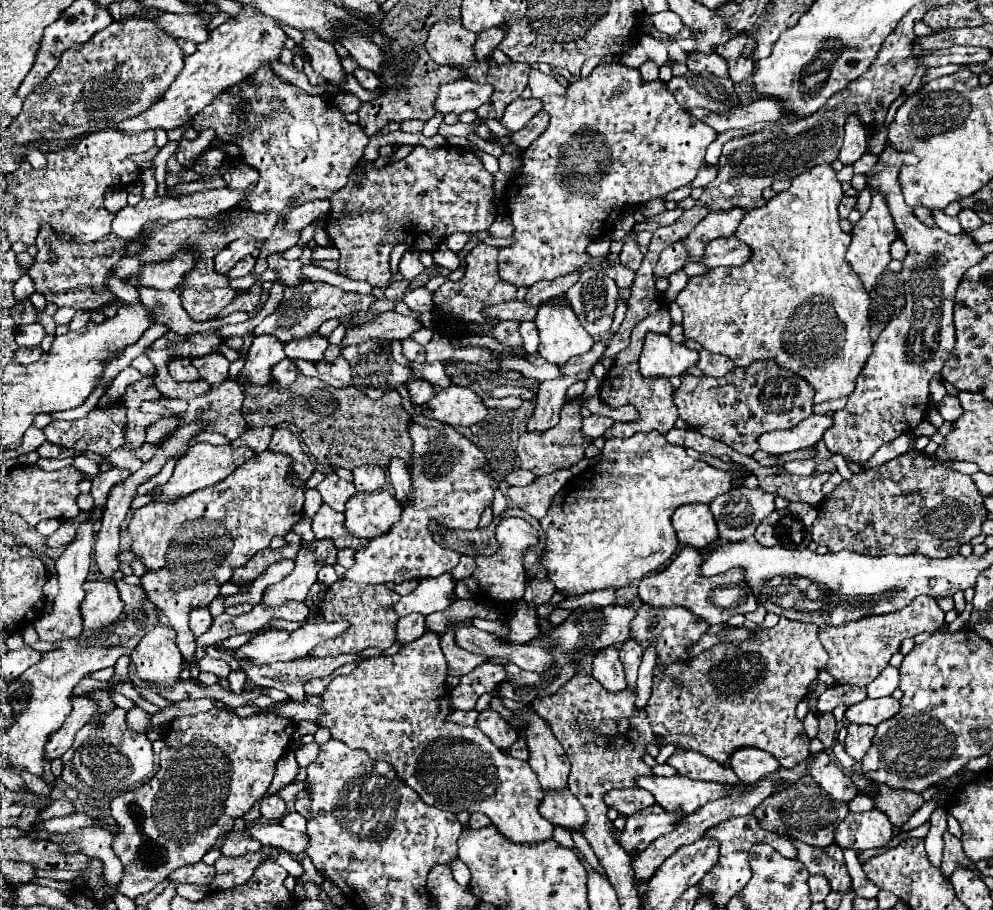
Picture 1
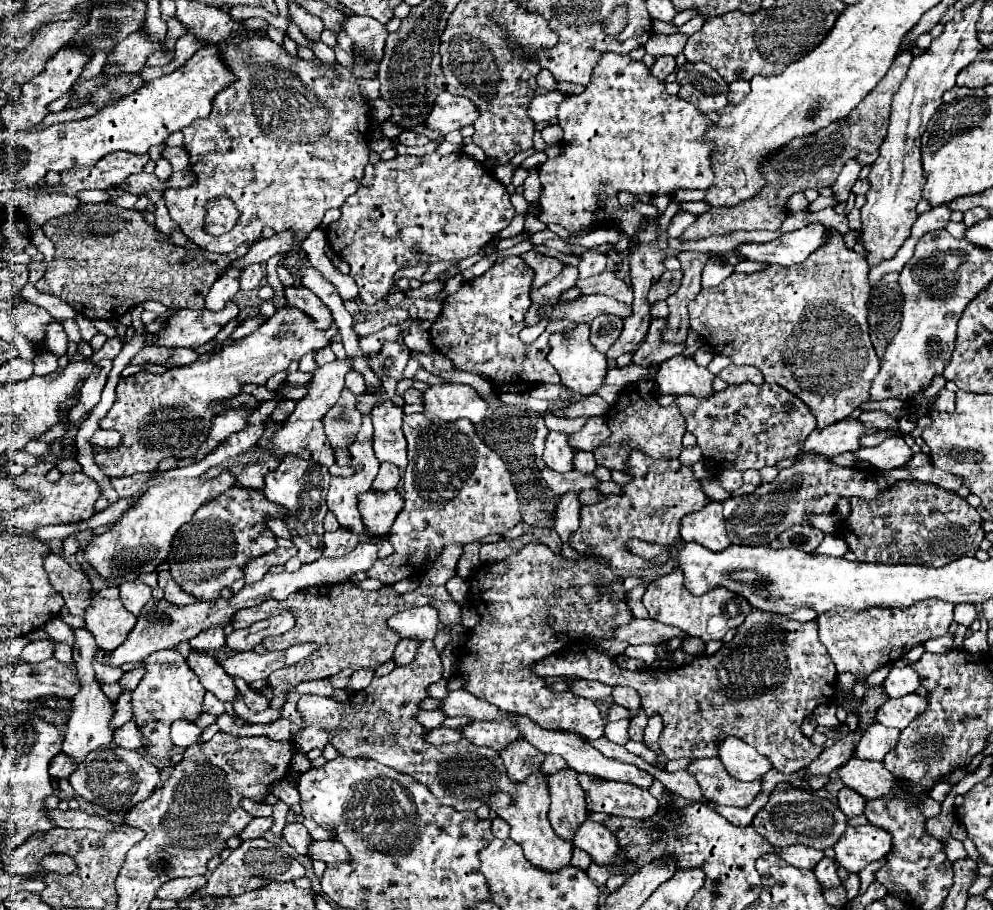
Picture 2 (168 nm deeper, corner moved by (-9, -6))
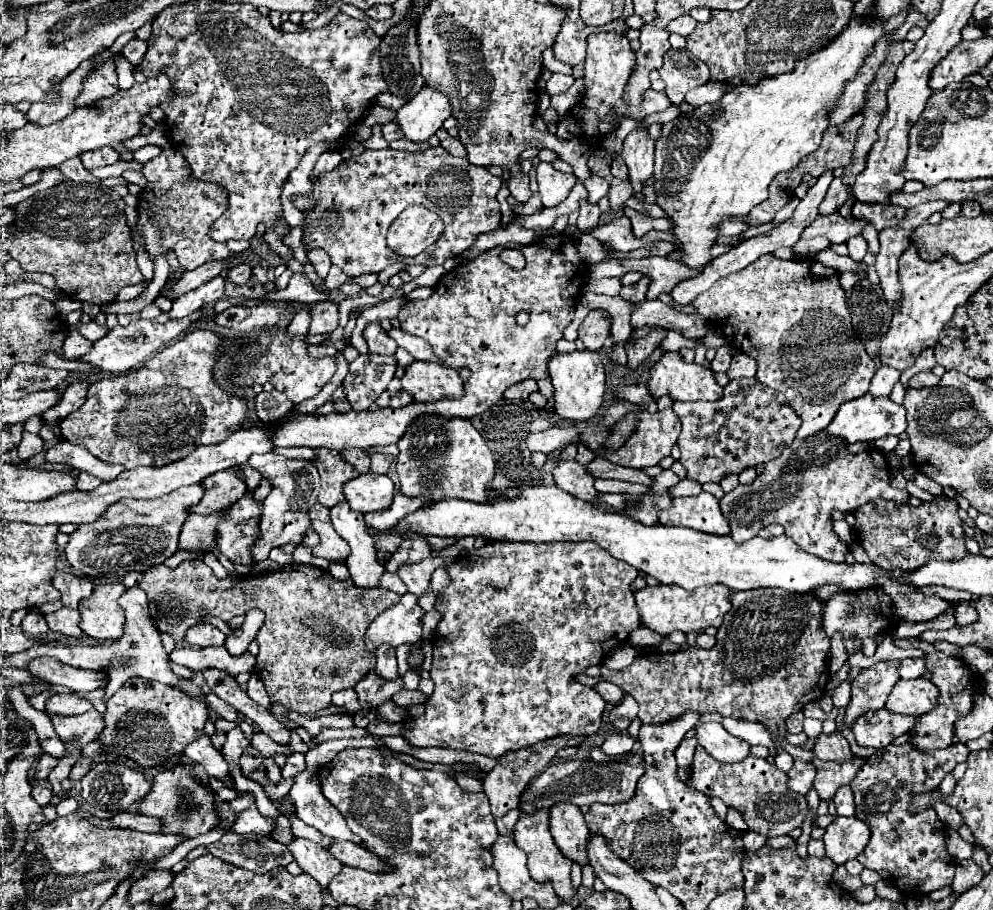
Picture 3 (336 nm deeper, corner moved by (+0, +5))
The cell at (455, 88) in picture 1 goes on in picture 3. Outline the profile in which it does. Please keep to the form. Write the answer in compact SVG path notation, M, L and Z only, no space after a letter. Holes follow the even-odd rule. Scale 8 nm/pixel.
M423 86L423 90L397 110L395 122L399 124L405 140L421 144L427 142L451 116L449 100L441 92Z

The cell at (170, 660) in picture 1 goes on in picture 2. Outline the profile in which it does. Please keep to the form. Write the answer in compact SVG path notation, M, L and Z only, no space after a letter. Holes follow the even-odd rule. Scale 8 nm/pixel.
M164 649L148 655L144 661L146 673L132 695L132 719L138 723L138 727L144 731L144 749L156 757L162 759L172 749L170 741L170 725L176 719L188 719L192 721L196 715L202 713L202 699L204 699L204 687L200 685L194 671L188 667L182 653L176 649Z

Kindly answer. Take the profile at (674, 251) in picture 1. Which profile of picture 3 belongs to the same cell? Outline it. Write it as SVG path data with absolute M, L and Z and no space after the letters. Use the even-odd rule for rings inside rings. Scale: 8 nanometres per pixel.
M645 276L639 284L633 284L633 286L623 286L619 296L621 296L623 300L627 300L627 302L641 302L641 300L645 300L647 286L649 286L649 278Z

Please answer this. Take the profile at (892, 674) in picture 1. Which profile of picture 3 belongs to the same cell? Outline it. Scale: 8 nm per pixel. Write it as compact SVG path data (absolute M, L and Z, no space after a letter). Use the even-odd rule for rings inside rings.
M903 660L901 662L901 678L911 680L911 678L921 678L925 674L925 660Z

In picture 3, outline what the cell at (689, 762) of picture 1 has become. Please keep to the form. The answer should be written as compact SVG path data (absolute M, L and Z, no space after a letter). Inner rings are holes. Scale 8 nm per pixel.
M697 746L691 774L685 784L707 794L709 798L721 798L727 808L741 812L749 830L769 838L783 836L795 828L801 828L807 816L807 800L797 792L789 792L787 774L763 758L747 756L739 762L723 764L709 756L701 746Z

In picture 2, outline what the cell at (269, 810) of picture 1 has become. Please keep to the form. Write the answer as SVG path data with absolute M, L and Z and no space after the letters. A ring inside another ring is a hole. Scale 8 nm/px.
M290 821L286 823L284 831L282 831L282 837L286 839L288 845L292 845L296 849L296 853L300 855L306 855L306 843L310 843L310 835L306 831L306 827L300 823L300 821Z

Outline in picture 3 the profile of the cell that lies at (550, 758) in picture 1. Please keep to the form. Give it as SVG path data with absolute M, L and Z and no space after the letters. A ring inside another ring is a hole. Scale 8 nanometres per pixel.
M557 804L551 816L551 834L559 850L579 866L589 864L587 860L587 842L589 842L589 828L583 820L583 812L573 808L573 804Z

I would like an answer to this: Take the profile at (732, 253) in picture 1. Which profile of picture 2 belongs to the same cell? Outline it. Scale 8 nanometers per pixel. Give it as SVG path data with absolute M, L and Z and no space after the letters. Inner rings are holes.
M810 223L798 231L784 233L770 243L742 243L734 251L746 261L796 265L822 247L822 243L826 243L826 227L820 223Z

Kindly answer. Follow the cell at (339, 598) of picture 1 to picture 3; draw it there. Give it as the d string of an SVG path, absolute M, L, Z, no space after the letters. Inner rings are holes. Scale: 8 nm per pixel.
M199 558L193 562L181 562L177 568L157 566L143 574L139 588L147 594L149 616L159 632L169 634L175 642L185 640L185 630L203 622L205 616L215 616L221 620L231 620L233 616L241 616L251 608L259 608L265 612L265 622L257 632L259 654L255 672L265 684L265 690L271 702L279 702L289 710L299 714L317 712L331 704L331 694L353 688L359 680L367 676L375 668L375 654L365 650L365 630L367 626L387 608L399 602L399 594L373 588L373 590L359 590L353 580L335 580L327 570L309 566L309 564L287 564L279 570L265 572L265 574L247 574L237 580L223 578L219 580L211 568Z

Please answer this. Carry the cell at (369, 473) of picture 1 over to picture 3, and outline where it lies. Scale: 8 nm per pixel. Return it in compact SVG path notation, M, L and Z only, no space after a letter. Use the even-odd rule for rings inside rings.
M389 454L371 456L371 472L375 472L375 474L387 474L391 464L393 464L393 456L389 456Z

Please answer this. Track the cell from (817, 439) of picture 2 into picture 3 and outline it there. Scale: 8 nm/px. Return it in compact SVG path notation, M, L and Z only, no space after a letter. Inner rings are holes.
M869 392L861 398L855 398L855 400L849 400L845 404L841 404L837 416L833 418L833 422L829 424L829 434L833 436L841 436L845 438L849 444L853 442L873 442L877 438L883 438L883 436L899 436L901 432L905 432L907 428L907 420L905 420L905 408L895 404L891 398L875 398L871 396Z

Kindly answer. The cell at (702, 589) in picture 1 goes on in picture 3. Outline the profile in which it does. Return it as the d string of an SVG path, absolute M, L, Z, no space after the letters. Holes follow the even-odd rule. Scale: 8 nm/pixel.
M665 584L647 586L643 590L633 592L639 616L643 620L643 626L661 634L661 636L669 636L675 630L689 634L689 632L707 630L709 626L719 628L723 622L723 616L731 608L729 594L731 594L729 588L725 588L721 584L703 586L703 588L697 588L693 592L687 592L685 588L677 588L677 586L665 586Z

